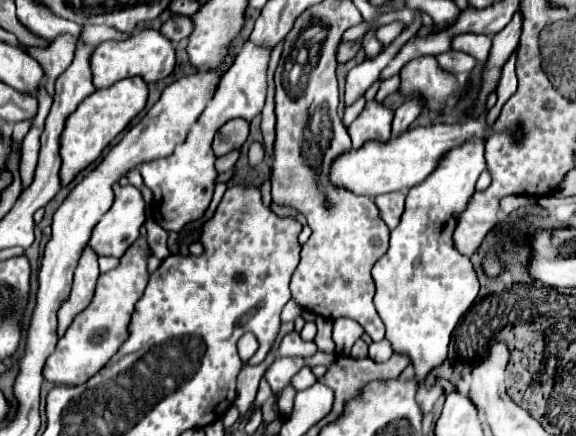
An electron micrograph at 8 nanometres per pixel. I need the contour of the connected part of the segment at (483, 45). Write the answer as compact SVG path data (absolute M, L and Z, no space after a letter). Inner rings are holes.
M457 34L451 38L451 50L467 52L481 64L487 60L491 50L491 40L481 34Z

